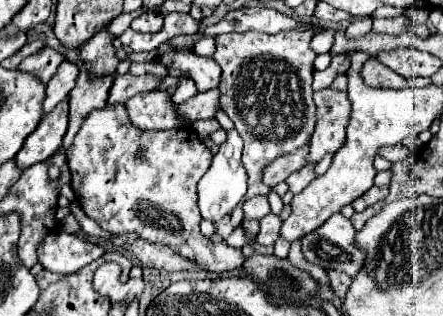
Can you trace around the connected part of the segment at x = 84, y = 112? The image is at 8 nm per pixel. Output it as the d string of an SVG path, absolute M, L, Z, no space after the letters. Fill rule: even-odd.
M65 49L65 57L69 61L75 61L79 67L79 79L77 85L69 93L69 129L63 137L63 149L69 149L73 143L75 133L79 131L83 119L93 111L107 105L107 95L111 89L111 83L115 75L101 75L91 79L91 73L87 71L87 65L81 59L81 49Z

